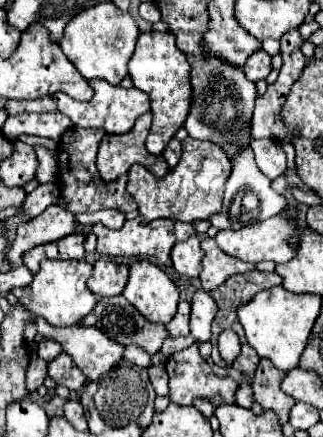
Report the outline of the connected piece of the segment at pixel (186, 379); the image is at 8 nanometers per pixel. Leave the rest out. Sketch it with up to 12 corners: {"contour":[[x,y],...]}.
{"contour":[[193,344],[175,362],[171,402],[235,402],[233,378],[219,378]]}

